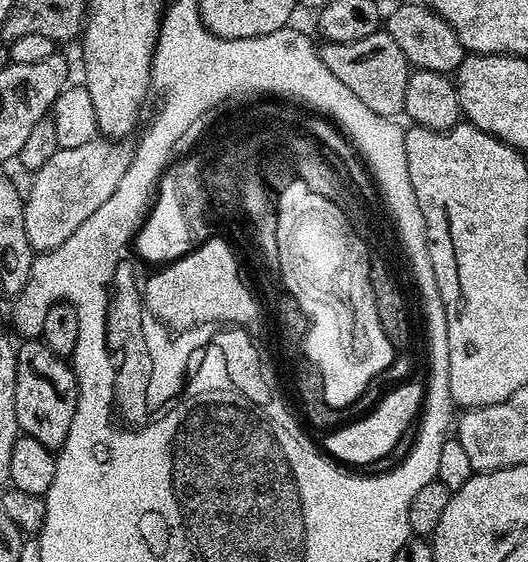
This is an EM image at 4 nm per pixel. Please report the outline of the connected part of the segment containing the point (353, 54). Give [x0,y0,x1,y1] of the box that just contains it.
[319,30,411,118]

